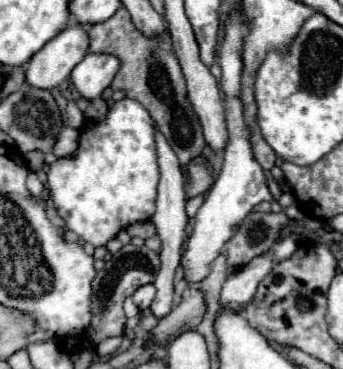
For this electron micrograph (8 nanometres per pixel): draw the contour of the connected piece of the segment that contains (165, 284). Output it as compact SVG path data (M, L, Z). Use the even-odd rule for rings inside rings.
M156 132L156 148L158 148L158 164L160 164L160 184L158 184L158 200L156 200L156 212L152 216L152 222L156 226L156 232L162 240L162 252L160 252L160 260L162 260L162 268L154 280L156 286L156 300L150 306L150 312L162 320L170 314L170 306L172 306L172 280L180 262L180 254L182 254L182 244L186 238L186 212L184 212L184 204L186 204L186 194L182 190L182 170L180 170L180 162L176 158L176 154L172 152L172 148L168 146L168 142L162 138L162 134Z

